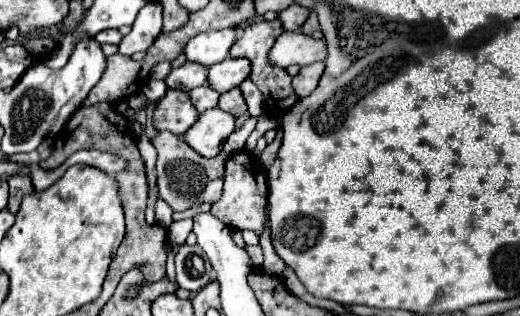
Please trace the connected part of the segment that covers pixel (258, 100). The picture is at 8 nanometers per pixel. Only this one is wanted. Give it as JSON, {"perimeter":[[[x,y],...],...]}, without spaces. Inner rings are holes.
{"perimeter":[[[245,79],[241,85],[239,85],[241,93],[243,93],[243,99],[249,107],[249,115],[251,117],[259,117],[263,113],[263,95],[261,91],[255,87],[255,83],[251,83],[251,79]]]}

